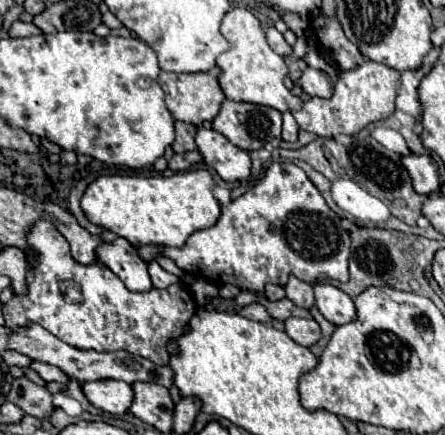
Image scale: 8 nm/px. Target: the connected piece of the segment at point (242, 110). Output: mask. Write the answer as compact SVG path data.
M225 99L219 115L213 119L213 129L239 149L253 151L281 137L281 113L273 107Z

